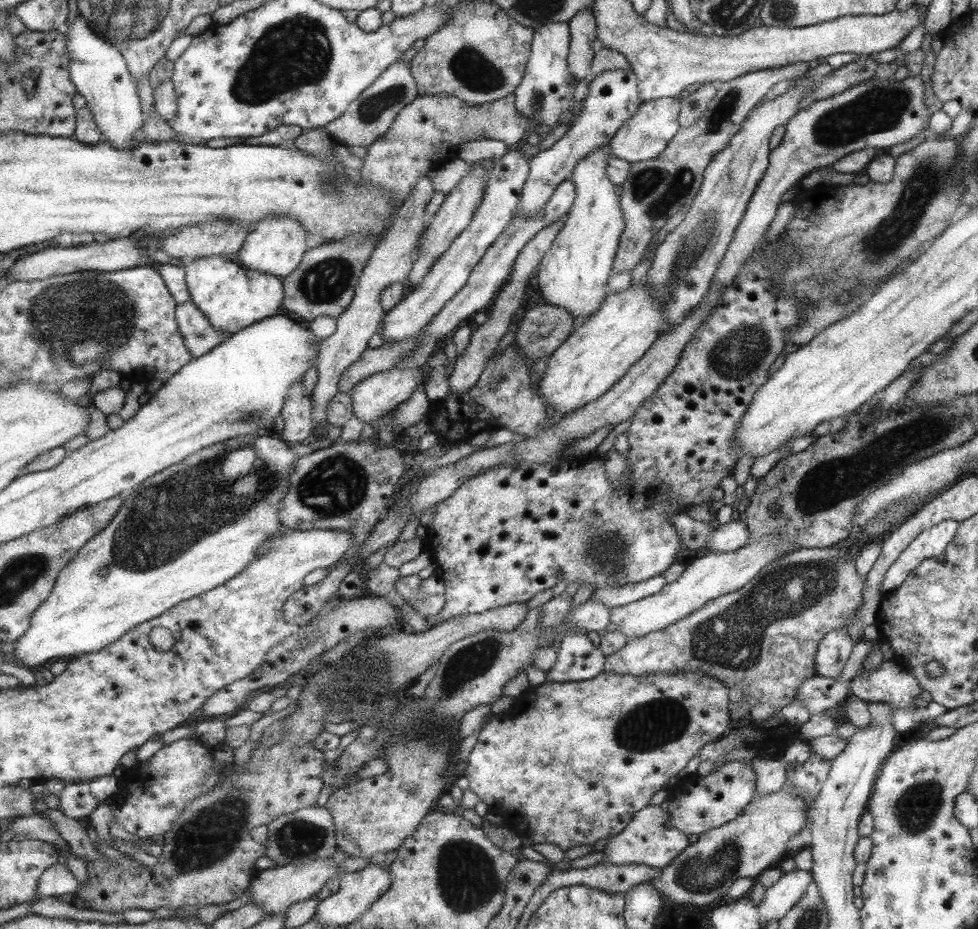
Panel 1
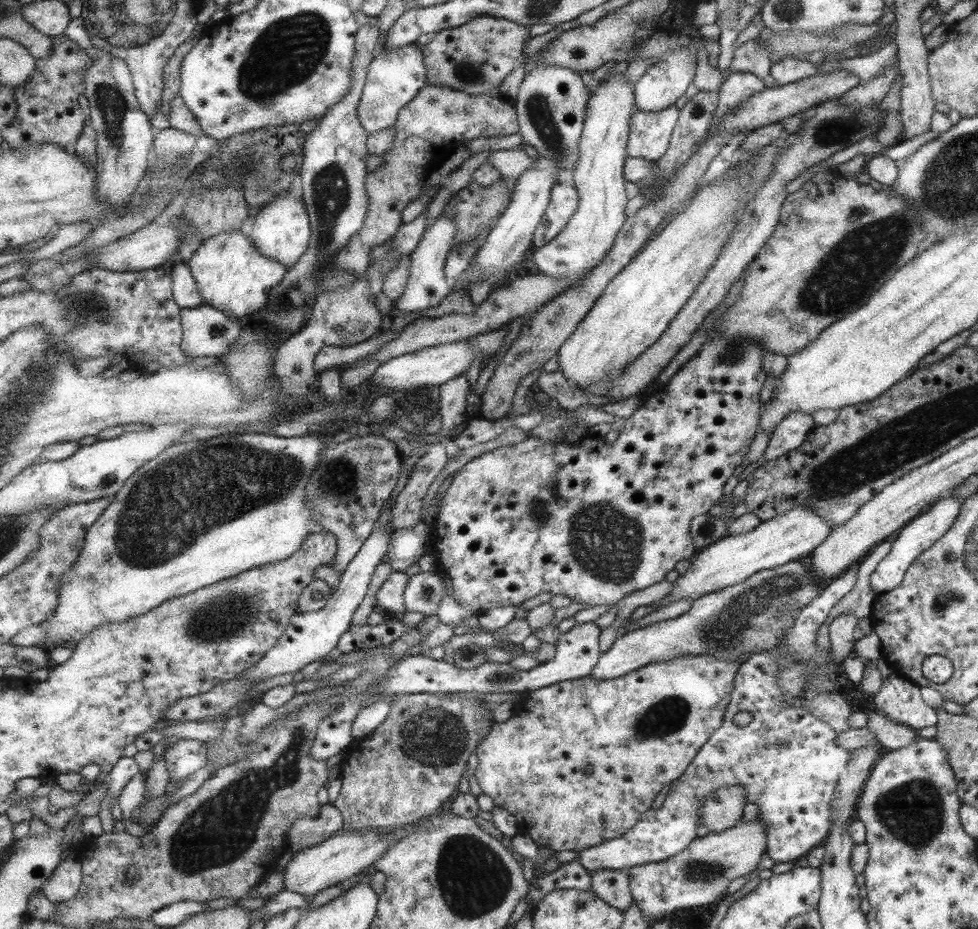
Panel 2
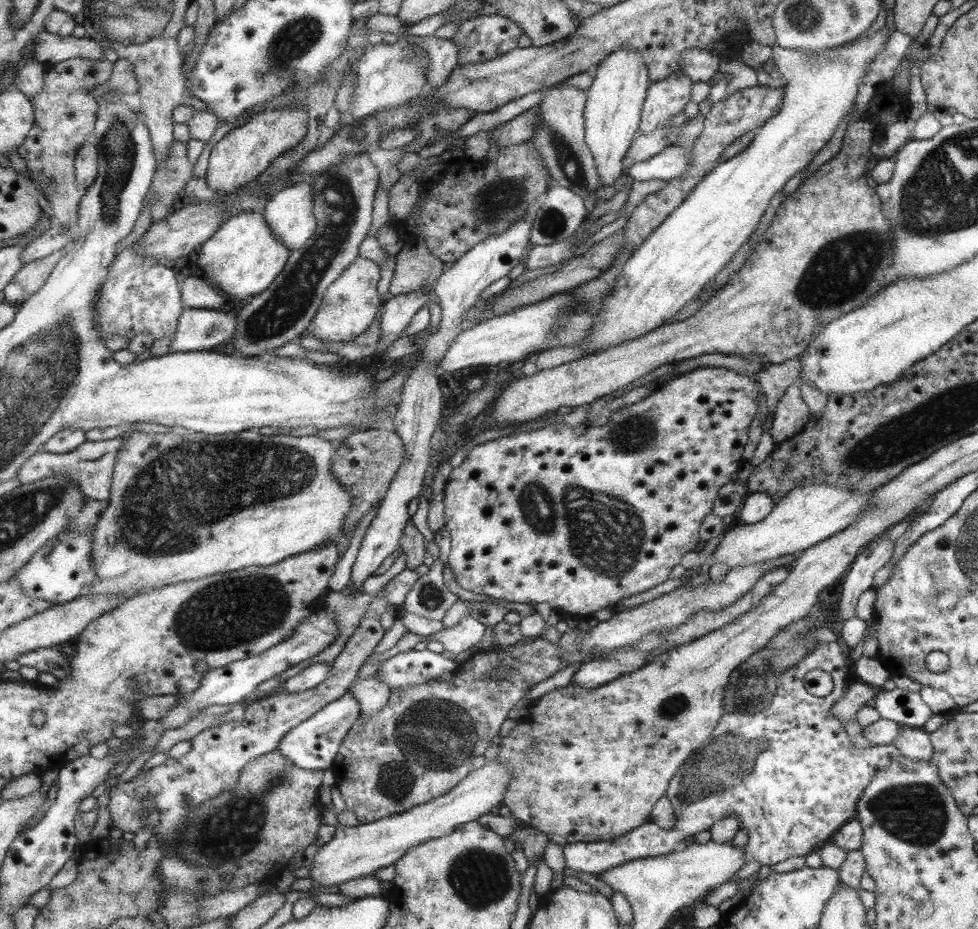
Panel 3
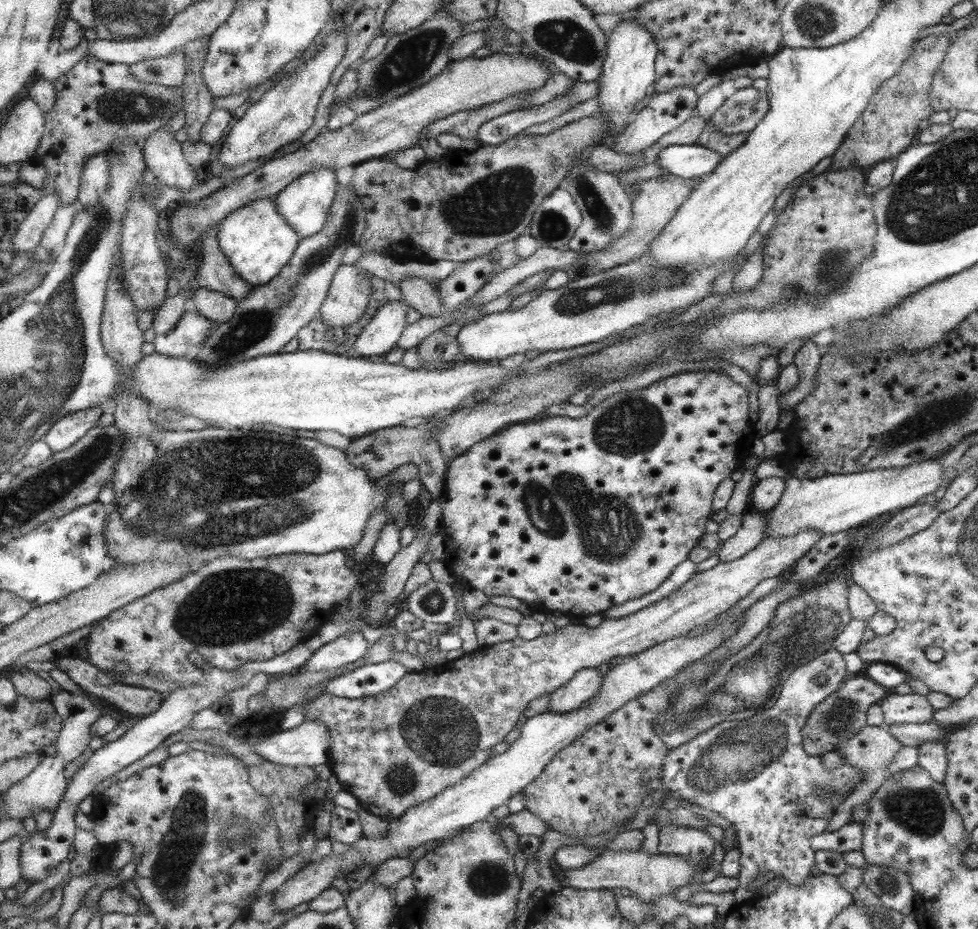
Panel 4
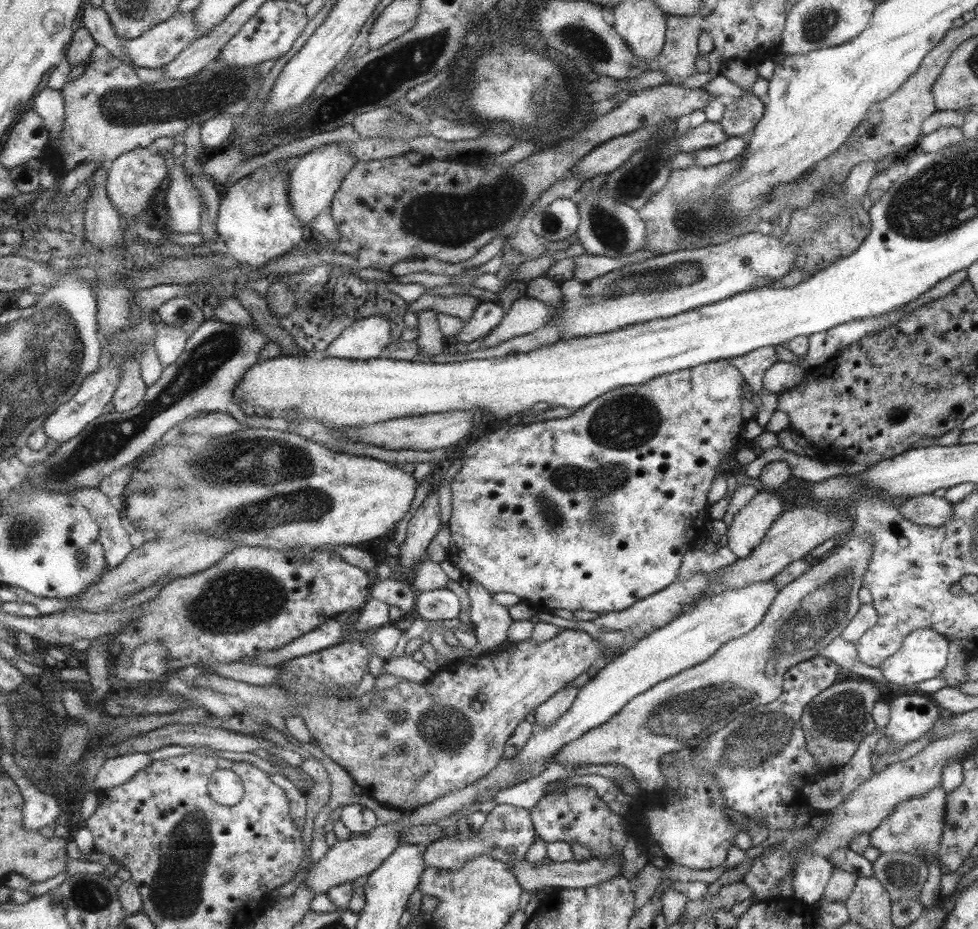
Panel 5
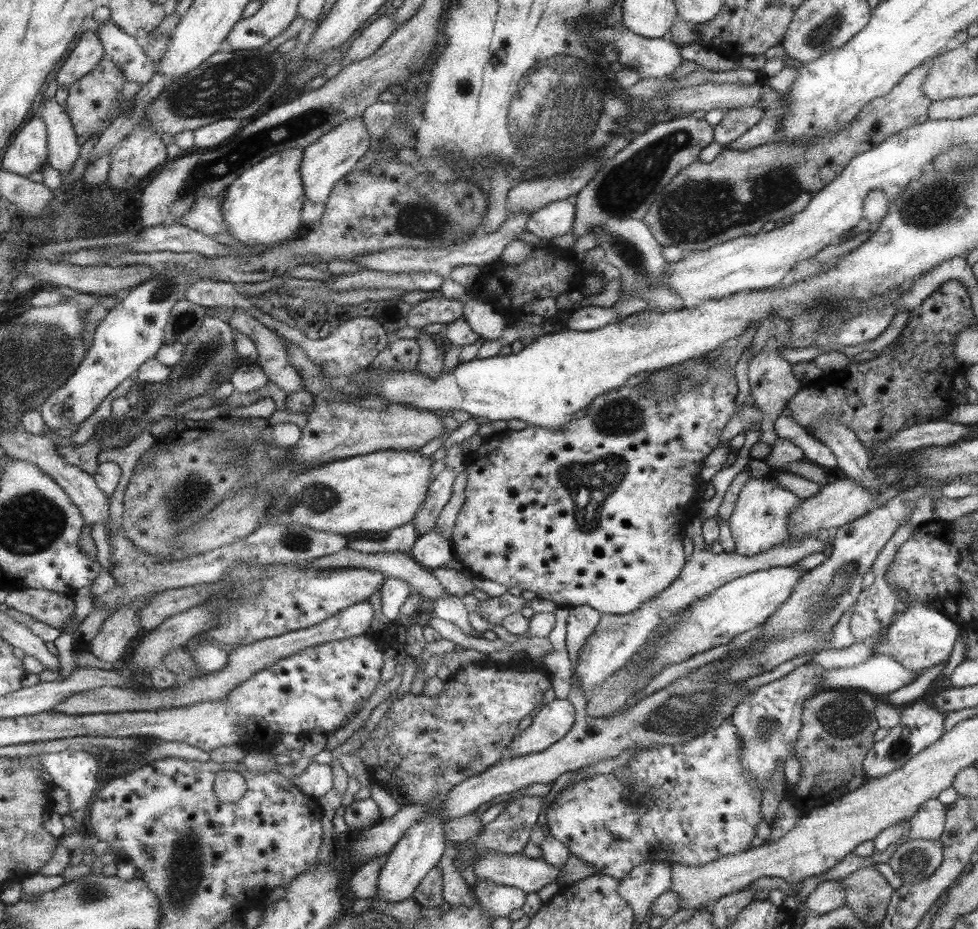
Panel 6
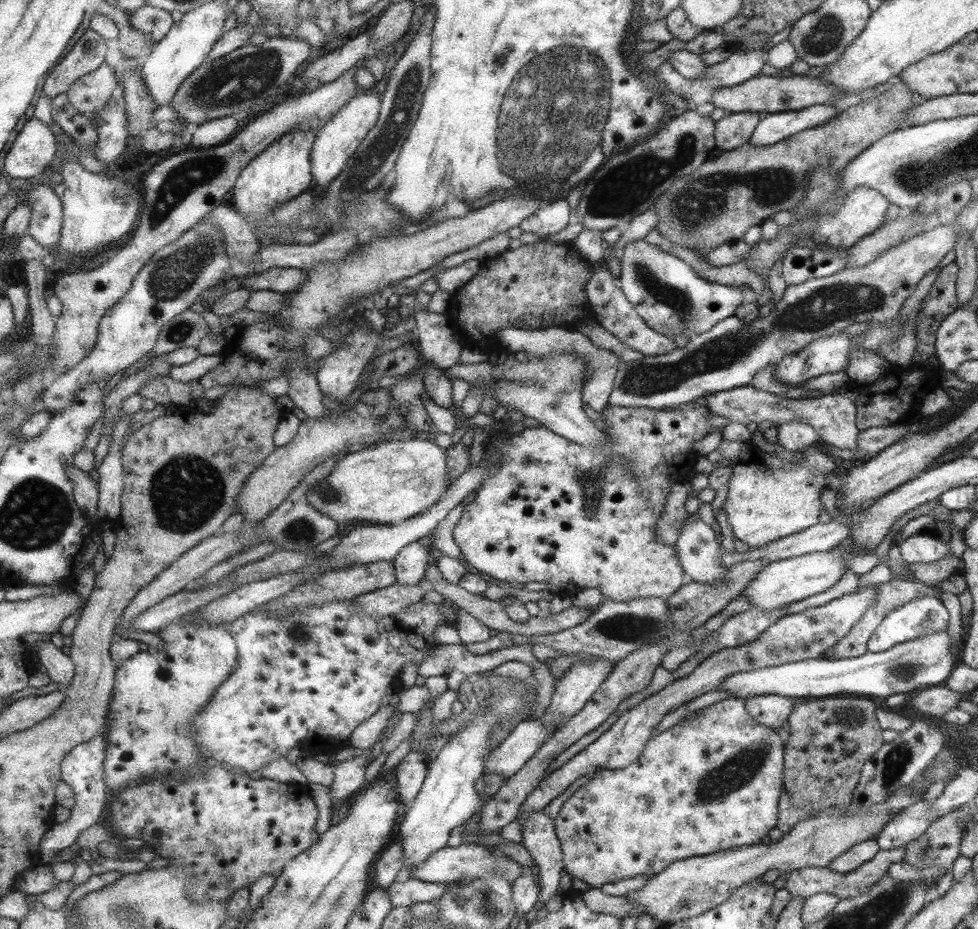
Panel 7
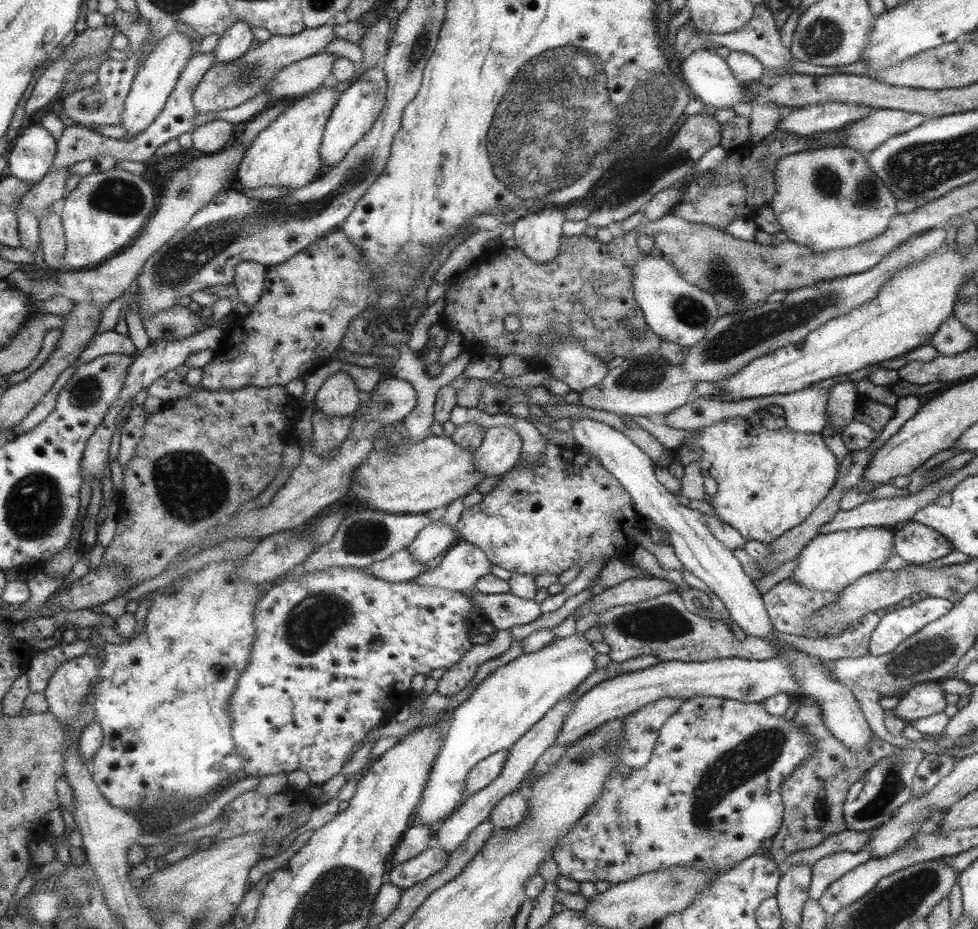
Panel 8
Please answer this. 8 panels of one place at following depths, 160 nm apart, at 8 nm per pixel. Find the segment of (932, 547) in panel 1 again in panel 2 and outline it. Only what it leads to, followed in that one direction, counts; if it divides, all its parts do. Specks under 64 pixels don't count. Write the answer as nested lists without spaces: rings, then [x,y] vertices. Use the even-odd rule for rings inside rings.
[[[949,495],[939,499],[936,503],[931,504],[921,514],[912,518],[905,527],[902,527],[901,532],[893,538],[889,553],[877,564],[875,570],[870,574],[869,584],[871,592],[877,594],[893,590],[903,580],[906,570],[911,566],[911,563],[925,553],[935,541],[939,541],[957,516],[960,509],[960,500]]]

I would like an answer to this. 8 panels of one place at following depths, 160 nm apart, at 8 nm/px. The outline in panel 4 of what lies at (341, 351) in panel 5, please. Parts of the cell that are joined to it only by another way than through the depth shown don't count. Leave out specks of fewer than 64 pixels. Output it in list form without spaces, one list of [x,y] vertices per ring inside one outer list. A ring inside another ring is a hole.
[[[403,300],[390,302],[379,309],[371,324],[363,331],[354,352],[363,357],[381,359],[395,350],[408,327],[409,307]]]

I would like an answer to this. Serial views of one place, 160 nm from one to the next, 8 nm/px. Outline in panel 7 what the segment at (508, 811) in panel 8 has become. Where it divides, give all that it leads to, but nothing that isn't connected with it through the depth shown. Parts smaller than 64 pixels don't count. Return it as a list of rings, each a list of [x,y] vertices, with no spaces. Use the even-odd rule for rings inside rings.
[[[545,809],[536,810],[514,819],[522,825],[522,845],[536,864],[535,873],[540,885],[537,903],[541,904],[542,911],[545,901],[558,892],[564,870],[562,850],[553,823],[545,813]]]

